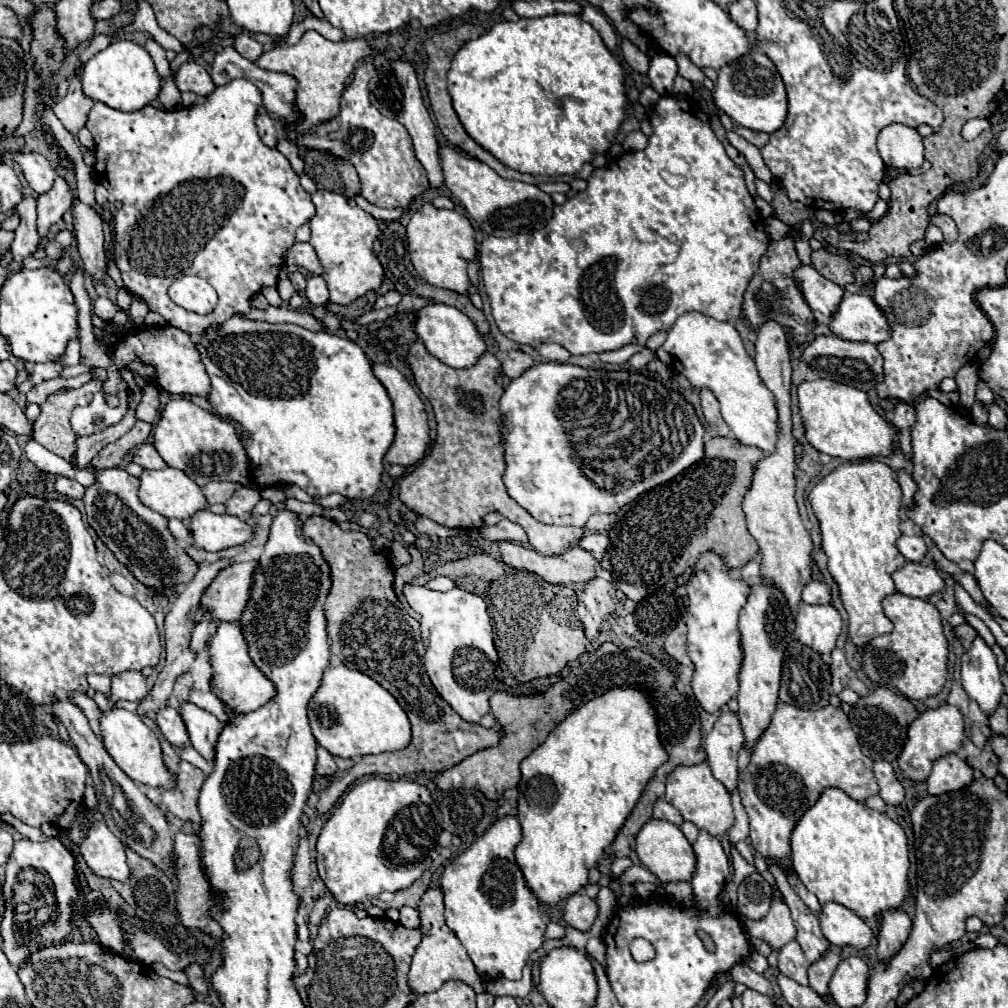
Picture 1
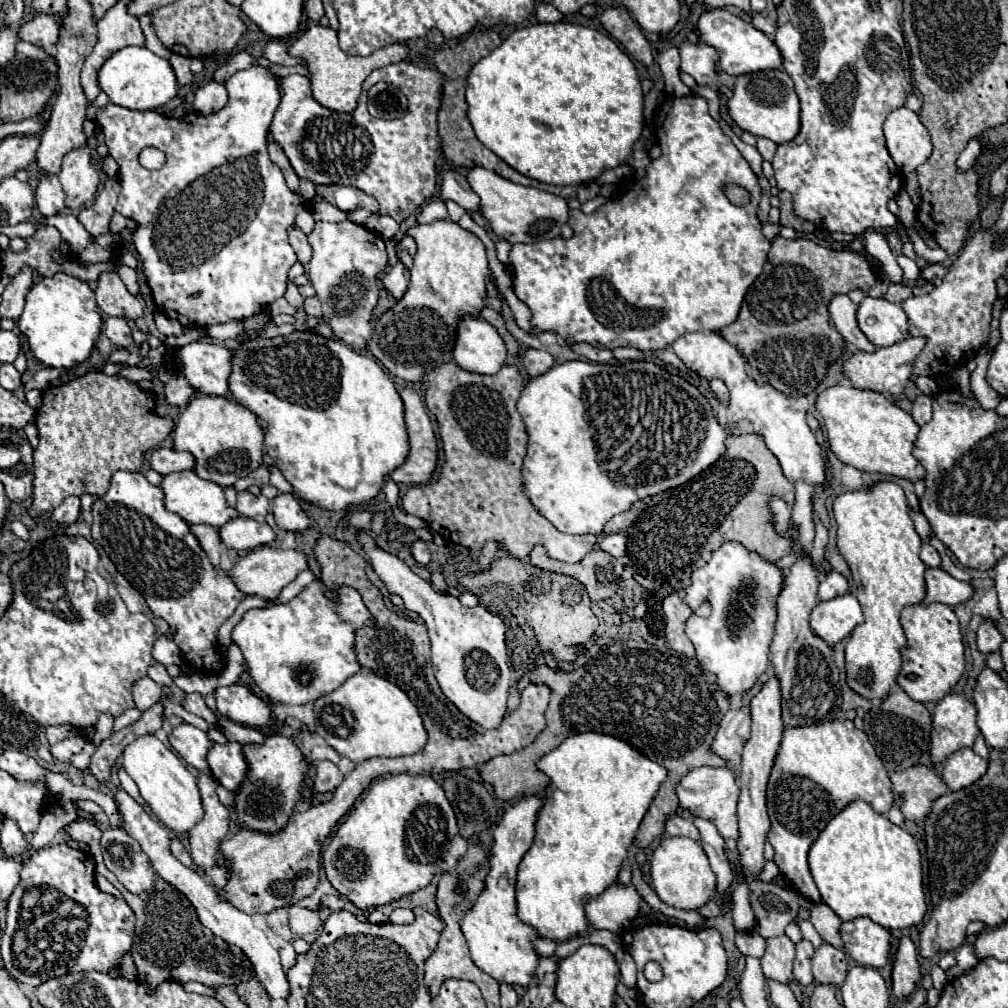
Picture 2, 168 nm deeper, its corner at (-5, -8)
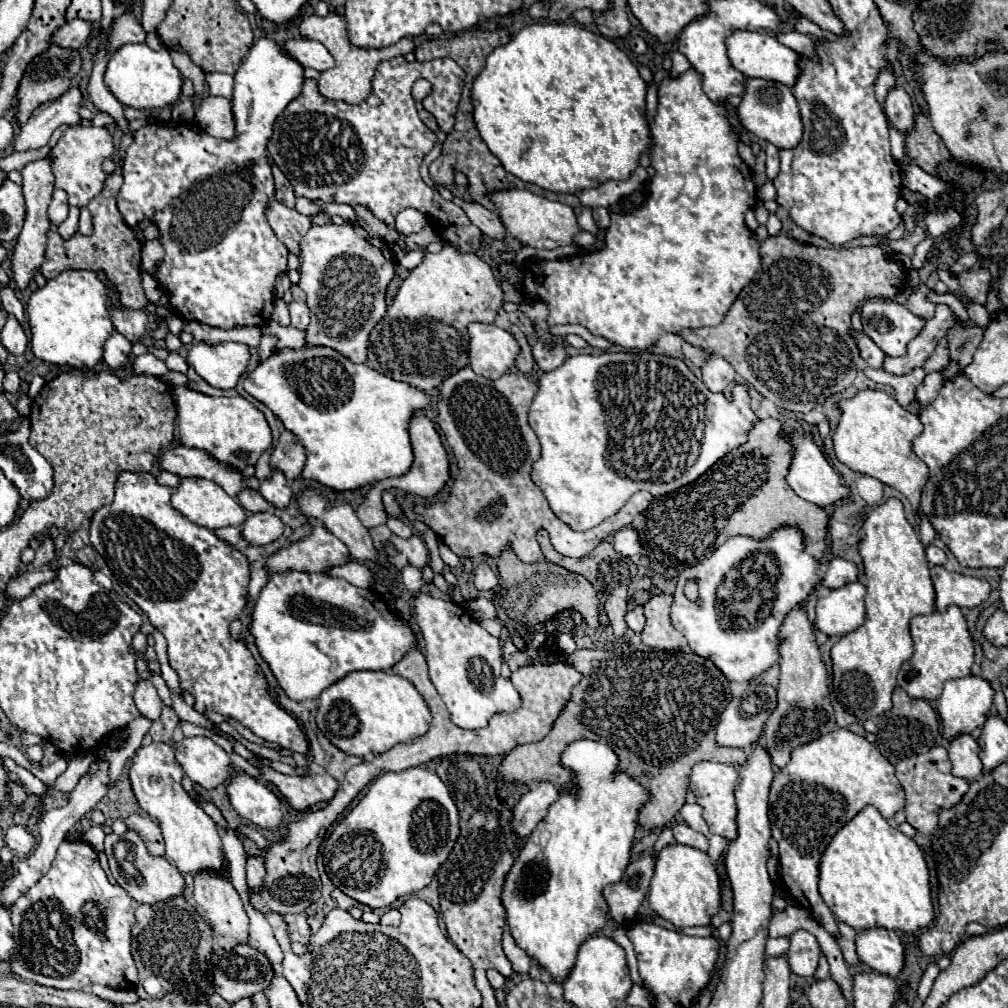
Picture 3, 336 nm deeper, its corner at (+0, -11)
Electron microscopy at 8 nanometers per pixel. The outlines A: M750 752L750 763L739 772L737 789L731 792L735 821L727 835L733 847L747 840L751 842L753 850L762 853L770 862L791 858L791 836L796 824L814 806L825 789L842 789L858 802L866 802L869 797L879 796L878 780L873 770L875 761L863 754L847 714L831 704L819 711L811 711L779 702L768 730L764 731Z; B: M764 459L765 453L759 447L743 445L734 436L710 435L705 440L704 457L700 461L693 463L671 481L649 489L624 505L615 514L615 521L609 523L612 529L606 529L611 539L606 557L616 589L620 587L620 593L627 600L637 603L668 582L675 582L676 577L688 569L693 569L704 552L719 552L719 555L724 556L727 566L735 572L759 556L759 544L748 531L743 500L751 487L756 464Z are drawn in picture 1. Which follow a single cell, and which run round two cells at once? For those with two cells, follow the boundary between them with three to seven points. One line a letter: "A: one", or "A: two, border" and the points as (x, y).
A: two, border (737, 789), (748, 819), (748, 840)
B: one

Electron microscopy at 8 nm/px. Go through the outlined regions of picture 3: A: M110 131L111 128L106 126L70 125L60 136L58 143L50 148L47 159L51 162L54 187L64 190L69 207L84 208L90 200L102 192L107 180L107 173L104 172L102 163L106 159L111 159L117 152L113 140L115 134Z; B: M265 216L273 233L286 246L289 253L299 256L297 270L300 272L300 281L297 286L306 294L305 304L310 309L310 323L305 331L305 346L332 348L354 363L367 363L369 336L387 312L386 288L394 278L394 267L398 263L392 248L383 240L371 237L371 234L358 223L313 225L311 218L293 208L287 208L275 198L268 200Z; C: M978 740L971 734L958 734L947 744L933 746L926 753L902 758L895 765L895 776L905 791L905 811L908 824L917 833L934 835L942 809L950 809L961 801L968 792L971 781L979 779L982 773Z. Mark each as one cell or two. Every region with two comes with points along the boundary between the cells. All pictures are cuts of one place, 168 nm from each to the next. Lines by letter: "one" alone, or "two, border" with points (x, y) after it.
A: one
B: two, border (312, 224), (299, 240), (299, 255)
C: two, border (946, 744), (948, 760), (951, 764), (950, 771), (954, 775), (966, 777), (970, 781)

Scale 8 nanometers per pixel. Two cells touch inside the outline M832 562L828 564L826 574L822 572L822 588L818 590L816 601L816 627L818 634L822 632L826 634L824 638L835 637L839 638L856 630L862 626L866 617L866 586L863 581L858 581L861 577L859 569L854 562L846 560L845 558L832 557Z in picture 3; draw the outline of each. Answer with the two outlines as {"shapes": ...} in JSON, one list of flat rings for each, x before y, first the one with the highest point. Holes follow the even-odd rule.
{"shapes":[[[832,557,830,560,832,562,828,564,826,574,824,570,822,572,822,588,829,590,842,588,842,586,848,585,849,582,857,582,861,577,858,566,854,562,839,557]],[[863,581,849,582,848,585,842,586,842,588,836,588,829,590,827,588,820,588,818,590,816,601,816,627,818,634,822,635,822,632,826,634,824,638,835,637,839,638,856,630,859,626,862,626,866,617,866,586]]]}

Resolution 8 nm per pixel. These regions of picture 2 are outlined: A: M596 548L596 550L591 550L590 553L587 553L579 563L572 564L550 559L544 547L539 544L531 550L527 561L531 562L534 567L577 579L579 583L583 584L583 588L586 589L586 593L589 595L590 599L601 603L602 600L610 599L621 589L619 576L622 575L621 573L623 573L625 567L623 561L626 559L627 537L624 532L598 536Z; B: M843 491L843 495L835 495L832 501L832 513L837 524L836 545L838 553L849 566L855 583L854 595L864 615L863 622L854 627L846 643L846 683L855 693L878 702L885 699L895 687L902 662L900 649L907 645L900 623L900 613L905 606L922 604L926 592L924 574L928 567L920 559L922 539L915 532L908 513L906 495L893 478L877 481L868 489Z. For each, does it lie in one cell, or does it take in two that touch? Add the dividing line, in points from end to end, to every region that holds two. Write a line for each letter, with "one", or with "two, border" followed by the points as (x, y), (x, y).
A: two, border (597, 549), (604, 550), (622, 561)
B: one

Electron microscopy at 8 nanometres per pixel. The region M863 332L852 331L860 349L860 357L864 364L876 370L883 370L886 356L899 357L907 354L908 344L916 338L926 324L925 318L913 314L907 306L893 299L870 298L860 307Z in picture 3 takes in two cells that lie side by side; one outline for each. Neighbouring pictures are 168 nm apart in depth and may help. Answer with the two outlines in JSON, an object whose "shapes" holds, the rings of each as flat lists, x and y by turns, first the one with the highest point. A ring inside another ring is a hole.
{"shapes":[[[870,298,861,305,860,313,865,334,892,357,905,356,908,344,927,322,893,299]],[[852,331,857,342,857,349,860,349,860,357,864,364,876,370,883,370,885,354,865,332]]]}

